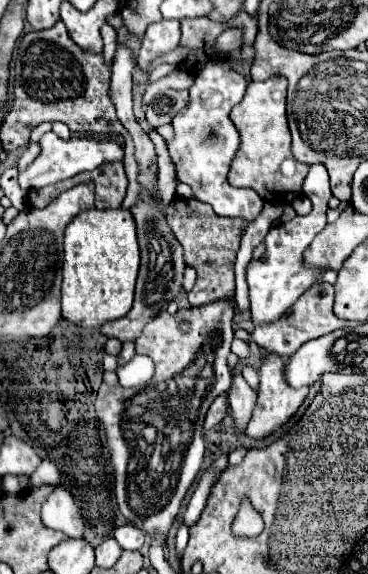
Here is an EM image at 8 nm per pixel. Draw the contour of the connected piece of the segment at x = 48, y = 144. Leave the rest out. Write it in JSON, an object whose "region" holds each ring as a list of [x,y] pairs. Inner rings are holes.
{"region":[[[48,132],[42,138],[44,138],[40,142],[42,152],[38,154],[38,158],[26,170],[18,172],[20,188],[26,192],[48,186],[48,184],[62,182],[62,180],[72,178],[86,170],[94,170],[106,160],[122,160],[124,158],[124,150],[116,140],[104,140],[104,138],[92,138],[92,136],[78,136],[78,138],[72,136],[70,140],[62,140],[54,132]]]}

